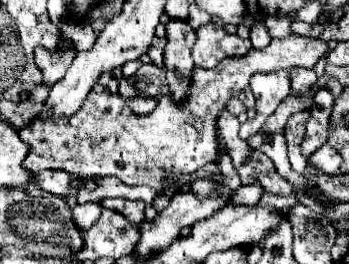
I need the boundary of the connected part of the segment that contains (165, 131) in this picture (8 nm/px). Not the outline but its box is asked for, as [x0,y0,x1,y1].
[19,34,329,190]

